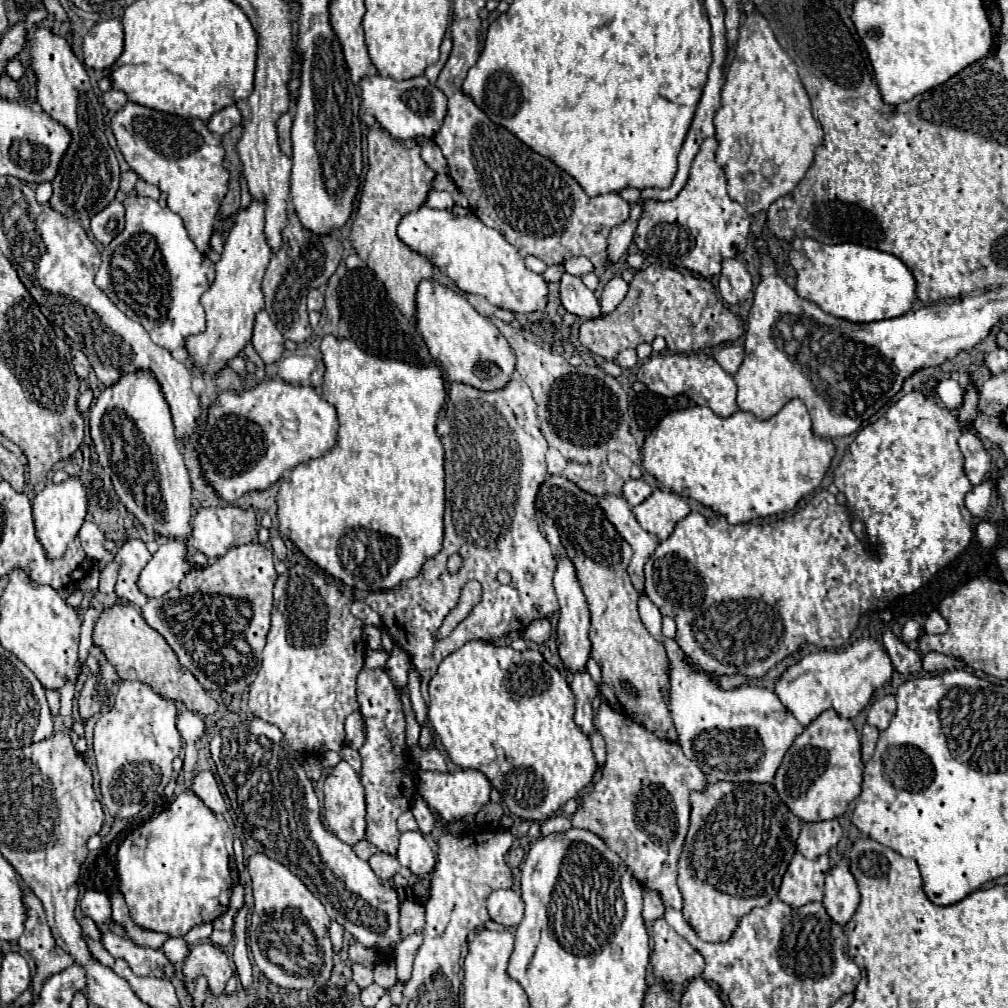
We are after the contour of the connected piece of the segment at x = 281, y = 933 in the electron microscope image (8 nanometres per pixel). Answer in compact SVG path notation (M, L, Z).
M252 855L248 873L254 891L254 913L248 937L258 969L266 979L284 989L300 991L310 989L316 983L326 983L334 967L334 953L328 937L330 917L324 905L294 873L290 873L288 867L266 855Z

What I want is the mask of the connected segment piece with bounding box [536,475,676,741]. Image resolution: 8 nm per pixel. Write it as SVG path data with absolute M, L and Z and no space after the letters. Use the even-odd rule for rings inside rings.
M548 475L536 495L536 521L546 541L570 559L576 569L576 579L584 591L592 627L590 641L594 661L602 669L604 683L614 691L626 707L626 715L638 725L650 727L658 737L676 741L672 717L668 711L668 659L660 645L642 625L638 615L640 593L630 583L626 573L632 547L622 539L614 525L606 519L598 497L586 493L564 475Z

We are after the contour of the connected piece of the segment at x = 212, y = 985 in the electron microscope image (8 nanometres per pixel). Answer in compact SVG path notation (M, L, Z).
M206 941L190 949L186 961L182 963L180 973L186 983L194 981L196 977L206 977L208 989L212 991L212 995L220 995L224 993L226 981L234 975L234 969L228 963L228 957L224 955L224 951L212 945L210 941Z

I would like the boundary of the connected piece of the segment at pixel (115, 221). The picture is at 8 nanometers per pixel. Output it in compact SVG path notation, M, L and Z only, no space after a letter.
M112 201L104 211L92 217L89 231L102 245L108 245L122 229L124 229L124 207L120 201Z

